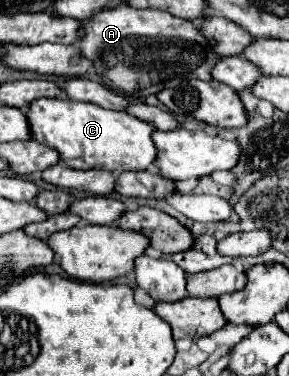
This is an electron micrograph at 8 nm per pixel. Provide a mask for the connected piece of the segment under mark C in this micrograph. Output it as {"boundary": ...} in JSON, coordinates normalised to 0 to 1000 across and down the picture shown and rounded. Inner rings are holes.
{"boundary":[[[135,261],[93,287],[93,319],[114,372],[197,399],[211,431],[239,447],[343,447],[412,463],[433,452],[509,452],[536,436],[543,394],[522,372],[536,340],[439,298],[363,293],[336,277],[232,261]]]}

